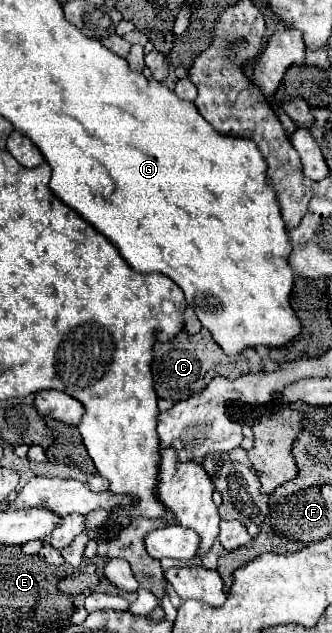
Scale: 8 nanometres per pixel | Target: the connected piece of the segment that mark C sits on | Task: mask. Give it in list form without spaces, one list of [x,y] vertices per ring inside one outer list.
[[[182,329],[178,337],[174,337],[172,341],[154,345],[152,375],[154,375],[154,389],[160,399],[180,401],[194,393],[200,393],[216,375],[234,379],[256,371],[262,371],[262,359],[254,349],[244,349],[238,355],[226,355],[220,349],[220,345],[216,345],[208,329],[202,329],[196,335],[190,335],[186,329]]]

